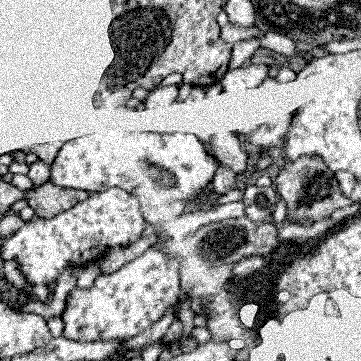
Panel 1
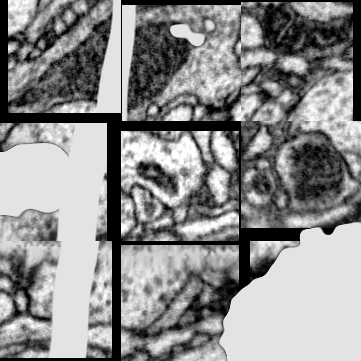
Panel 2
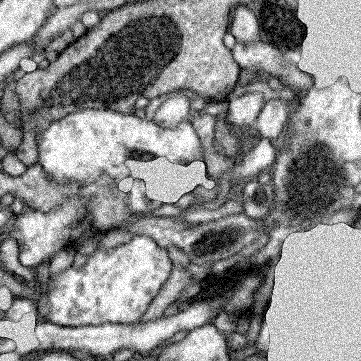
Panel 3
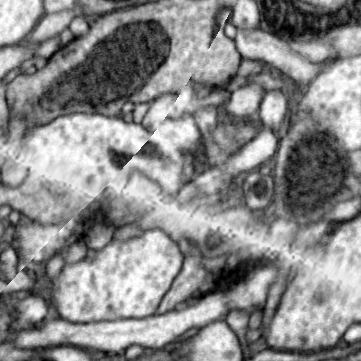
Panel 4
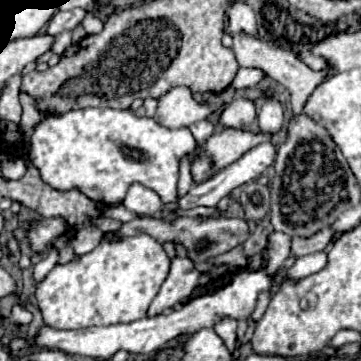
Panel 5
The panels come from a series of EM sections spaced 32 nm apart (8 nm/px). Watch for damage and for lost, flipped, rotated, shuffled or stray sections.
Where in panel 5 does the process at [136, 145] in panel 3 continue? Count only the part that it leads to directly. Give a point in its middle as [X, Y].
[100, 151]

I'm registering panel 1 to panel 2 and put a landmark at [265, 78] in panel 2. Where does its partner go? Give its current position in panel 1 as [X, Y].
[259, 54]

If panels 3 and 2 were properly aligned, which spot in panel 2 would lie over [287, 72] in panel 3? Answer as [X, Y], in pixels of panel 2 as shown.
[286, 76]

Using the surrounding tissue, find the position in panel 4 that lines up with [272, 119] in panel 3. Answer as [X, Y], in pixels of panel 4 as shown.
[274, 109]

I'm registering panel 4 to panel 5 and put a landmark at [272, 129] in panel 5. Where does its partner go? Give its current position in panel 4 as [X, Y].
[274, 119]

